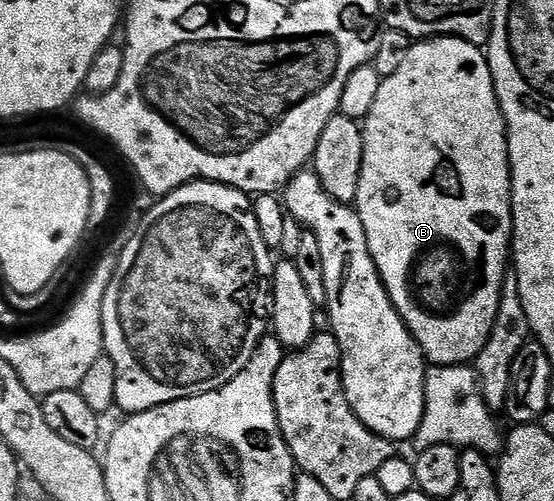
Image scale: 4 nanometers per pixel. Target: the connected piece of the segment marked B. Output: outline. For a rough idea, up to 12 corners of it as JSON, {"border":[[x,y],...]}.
{"border":[[423,38],[354,209],[431,366],[497,318],[511,159],[484,49]]}

